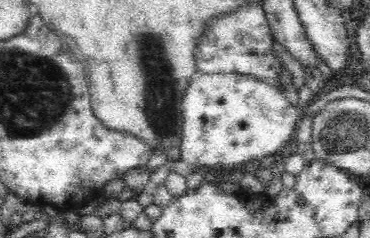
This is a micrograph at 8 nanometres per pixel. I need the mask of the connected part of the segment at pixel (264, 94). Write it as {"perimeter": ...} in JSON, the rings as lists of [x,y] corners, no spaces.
{"perimeter":[[[196,73],[181,101],[181,160],[208,168],[224,166],[233,172],[248,163],[281,154],[302,119],[283,92],[254,75]]]}

